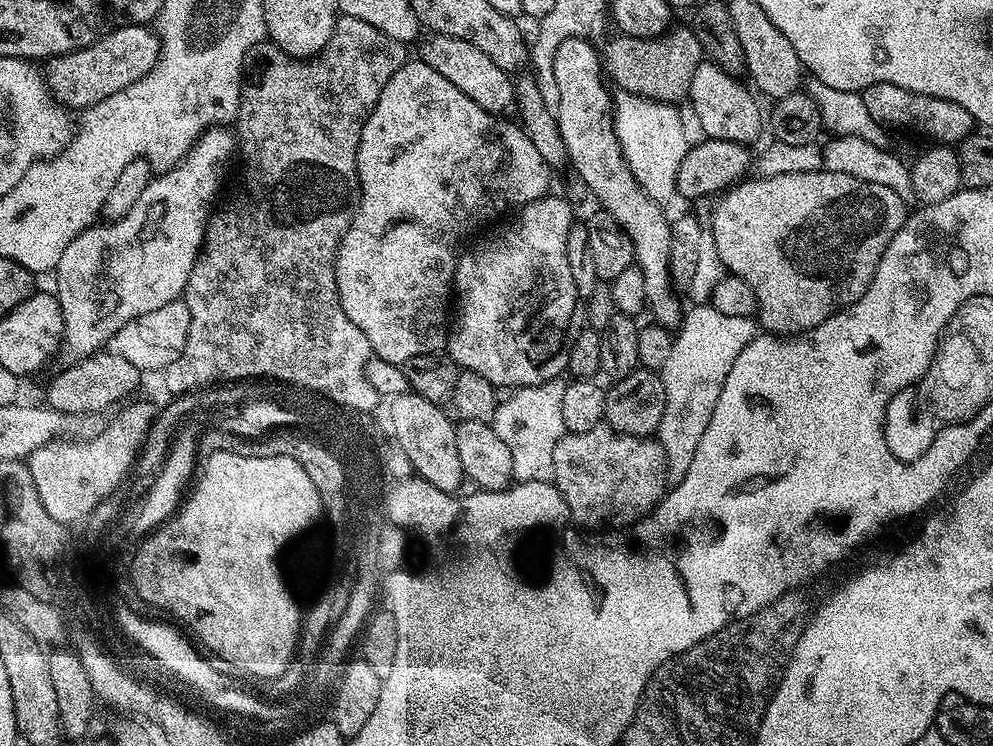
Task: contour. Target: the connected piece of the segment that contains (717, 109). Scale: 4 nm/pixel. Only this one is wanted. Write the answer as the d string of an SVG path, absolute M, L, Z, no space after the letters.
M702 62L698 70L694 70L686 100L692 103L692 112L705 137L712 132L732 132L732 138L725 138L726 142L747 145L751 145L752 140L761 139L762 133L756 128L756 116L762 111L761 105L756 104L753 89L740 79L739 75L727 72L721 64L711 62Z

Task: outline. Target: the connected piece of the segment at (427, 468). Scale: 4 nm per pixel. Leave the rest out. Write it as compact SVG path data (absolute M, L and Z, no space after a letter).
M411 390L400 396L391 397L390 404L392 404L390 423L393 426L393 434L399 446L406 452L413 473L430 482L430 486L438 486L438 490L459 493L460 484L466 477L462 470L462 461L458 459L456 424L451 415L441 405L430 402Z

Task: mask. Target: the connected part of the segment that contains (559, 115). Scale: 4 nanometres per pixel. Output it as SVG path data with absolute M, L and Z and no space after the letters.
M582 36L568 38L566 42L562 42L562 46L558 46L558 54L554 56L554 79L558 81L558 95L561 97L554 115L558 122L558 130L562 134L562 142L566 146L568 164L580 175L581 182L588 184L589 190L596 195L596 200L600 203L597 205L611 214L618 223L626 222L626 226L630 226L630 230L636 234L634 242L638 242L638 248L632 248L632 255L634 264L640 268L645 283L647 311L651 313L655 308L674 308L674 302L668 298L668 292L670 291L670 294L678 294L678 292L672 282L670 262L666 262L666 250L671 250L672 224L669 218L667 220L664 217L665 209L657 204L634 178L622 154L620 139L616 133L616 123L612 121L614 96L611 91L608 93L609 85L606 83L602 56L598 48L591 44L592 42L591 39Z

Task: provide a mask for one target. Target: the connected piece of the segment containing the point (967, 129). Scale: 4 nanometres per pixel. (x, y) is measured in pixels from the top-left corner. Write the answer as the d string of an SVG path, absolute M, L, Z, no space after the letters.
M875 84L865 88L862 95L867 109L878 123L892 128L909 128L910 131L925 136L928 142L935 142L940 146L959 145L974 132L972 115L962 110L958 102L950 102L946 98L930 98L926 94L902 90L902 86L893 84Z

